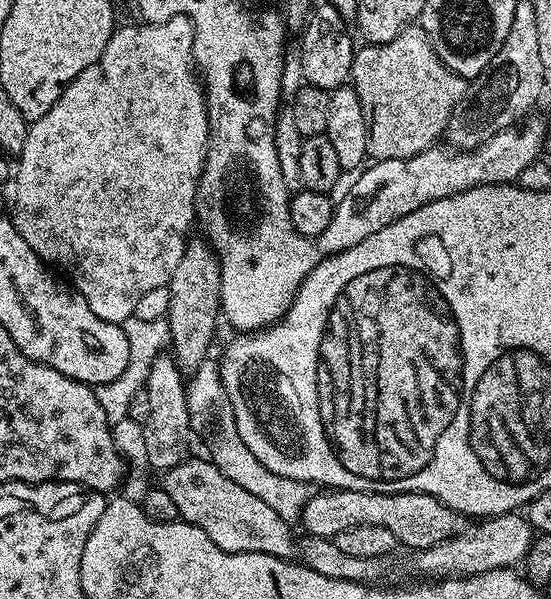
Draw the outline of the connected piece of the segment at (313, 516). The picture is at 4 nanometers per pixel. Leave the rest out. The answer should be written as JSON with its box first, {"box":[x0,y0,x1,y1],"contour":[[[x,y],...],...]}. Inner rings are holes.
{"box":[301,489,469,552],"contour":[[[323,489],[312,494],[310,501],[305,505],[301,516],[301,524],[308,536],[334,540],[337,533],[345,529],[357,529],[357,525],[381,525],[381,529],[389,529],[393,533],[396,544],[412,547],[412,552],[429,550],[431,546],[449,541],[463,534],[469,527],[468,516],[459,511],[449,509],[437,497],[420,491],[406,491],[405,493],[377,493],[376,491],[341,491],[338,489]]]}

